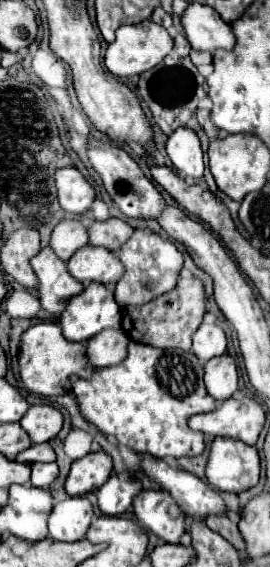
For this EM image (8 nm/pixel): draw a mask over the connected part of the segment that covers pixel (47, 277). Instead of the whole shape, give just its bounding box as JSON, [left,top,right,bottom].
[30,247,84,317]

